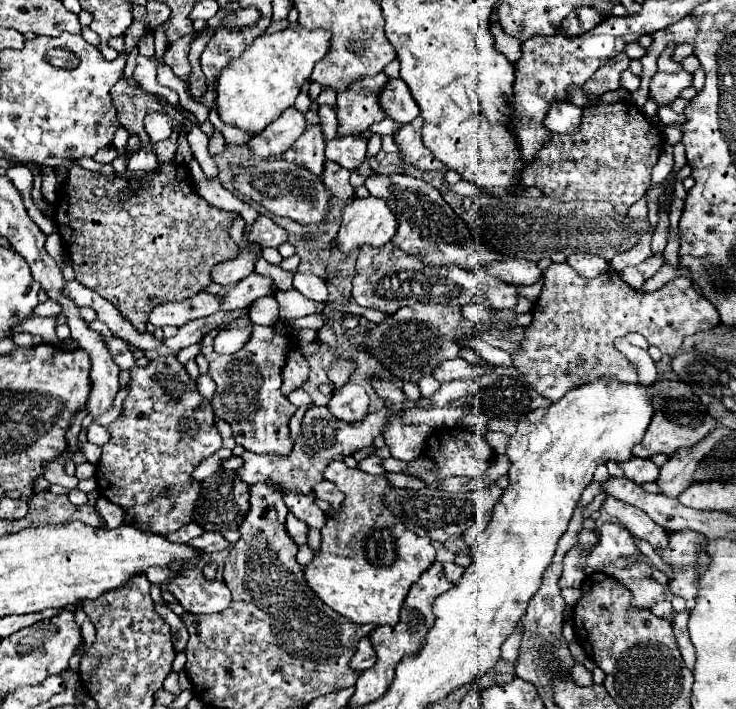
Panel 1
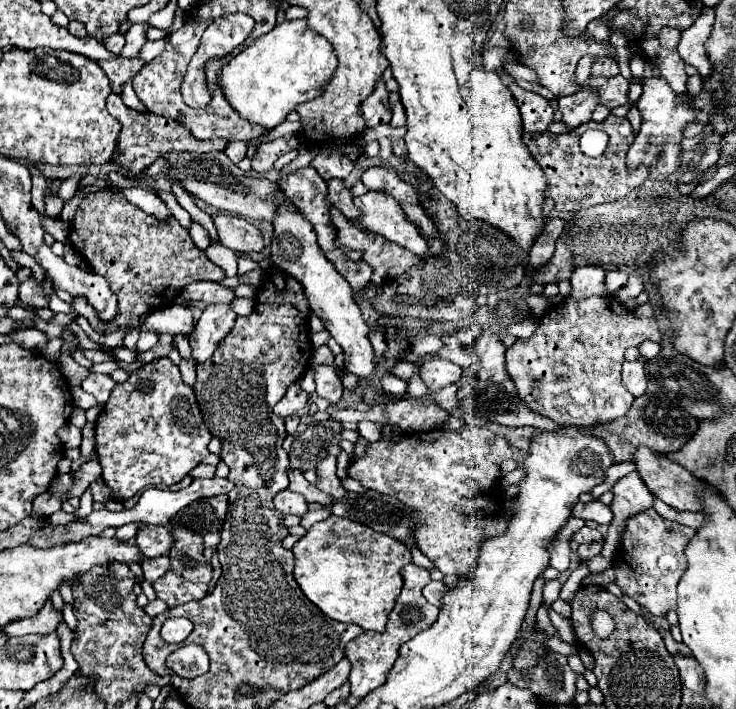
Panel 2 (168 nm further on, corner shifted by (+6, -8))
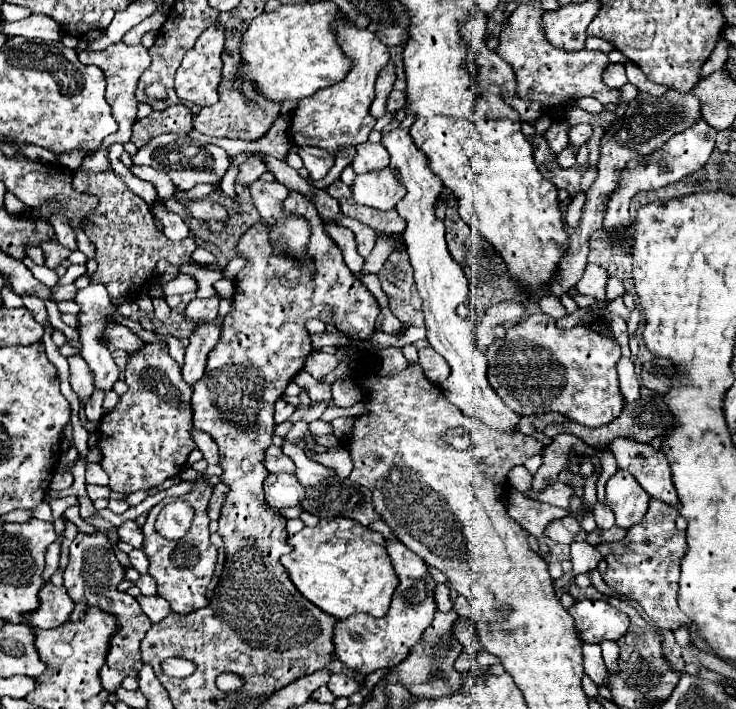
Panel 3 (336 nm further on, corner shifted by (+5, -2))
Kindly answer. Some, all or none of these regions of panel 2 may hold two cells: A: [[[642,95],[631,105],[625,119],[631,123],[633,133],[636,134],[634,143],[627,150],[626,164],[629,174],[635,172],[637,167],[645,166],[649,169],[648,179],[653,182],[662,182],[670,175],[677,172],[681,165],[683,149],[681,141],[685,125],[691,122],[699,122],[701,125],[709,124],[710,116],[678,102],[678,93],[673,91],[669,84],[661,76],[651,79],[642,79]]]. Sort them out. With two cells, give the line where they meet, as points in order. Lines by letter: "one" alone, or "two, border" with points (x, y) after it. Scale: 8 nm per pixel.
A: two, border (636, 105), (642, 122), (639, 130), (635, 133)

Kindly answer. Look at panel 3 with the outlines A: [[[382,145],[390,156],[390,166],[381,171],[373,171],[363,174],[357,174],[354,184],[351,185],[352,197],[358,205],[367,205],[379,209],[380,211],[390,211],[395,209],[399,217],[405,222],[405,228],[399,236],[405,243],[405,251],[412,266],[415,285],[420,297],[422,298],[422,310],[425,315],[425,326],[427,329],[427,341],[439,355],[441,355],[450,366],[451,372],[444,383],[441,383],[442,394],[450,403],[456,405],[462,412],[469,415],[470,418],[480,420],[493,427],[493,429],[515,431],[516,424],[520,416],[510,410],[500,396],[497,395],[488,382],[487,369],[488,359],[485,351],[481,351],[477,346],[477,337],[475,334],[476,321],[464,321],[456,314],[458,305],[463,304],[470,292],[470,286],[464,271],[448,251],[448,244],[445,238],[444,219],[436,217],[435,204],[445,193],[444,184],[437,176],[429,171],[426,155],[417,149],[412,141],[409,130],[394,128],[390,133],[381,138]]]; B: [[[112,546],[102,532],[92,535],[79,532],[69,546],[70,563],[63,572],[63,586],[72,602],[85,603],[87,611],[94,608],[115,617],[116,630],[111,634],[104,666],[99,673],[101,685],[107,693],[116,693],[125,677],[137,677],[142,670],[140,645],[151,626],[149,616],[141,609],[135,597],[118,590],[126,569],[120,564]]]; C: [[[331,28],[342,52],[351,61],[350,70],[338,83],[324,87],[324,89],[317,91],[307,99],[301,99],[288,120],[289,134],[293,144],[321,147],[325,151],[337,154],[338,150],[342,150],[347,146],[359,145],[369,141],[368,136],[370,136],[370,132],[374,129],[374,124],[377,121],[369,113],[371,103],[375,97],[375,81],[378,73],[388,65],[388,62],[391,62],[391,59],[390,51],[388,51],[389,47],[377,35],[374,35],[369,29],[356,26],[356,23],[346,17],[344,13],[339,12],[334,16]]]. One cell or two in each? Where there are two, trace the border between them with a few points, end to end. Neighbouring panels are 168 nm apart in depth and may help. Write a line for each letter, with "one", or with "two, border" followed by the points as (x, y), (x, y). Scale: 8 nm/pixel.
A: two, border (389, 166), (405, 189), (395, 208)
B: one
C: one

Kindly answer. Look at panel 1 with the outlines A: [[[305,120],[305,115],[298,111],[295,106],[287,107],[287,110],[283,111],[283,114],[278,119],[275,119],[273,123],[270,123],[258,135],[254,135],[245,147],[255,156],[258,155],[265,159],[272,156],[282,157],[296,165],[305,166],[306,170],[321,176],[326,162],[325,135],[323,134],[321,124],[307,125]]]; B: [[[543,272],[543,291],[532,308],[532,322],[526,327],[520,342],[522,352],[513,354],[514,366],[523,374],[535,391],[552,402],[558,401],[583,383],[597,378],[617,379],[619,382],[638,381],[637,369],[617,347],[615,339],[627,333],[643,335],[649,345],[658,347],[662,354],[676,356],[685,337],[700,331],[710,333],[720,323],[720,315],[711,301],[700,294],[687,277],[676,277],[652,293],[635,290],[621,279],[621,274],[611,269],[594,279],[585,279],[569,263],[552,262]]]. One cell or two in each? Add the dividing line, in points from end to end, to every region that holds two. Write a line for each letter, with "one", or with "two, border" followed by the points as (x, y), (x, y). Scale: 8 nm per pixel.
A: two, border (306, 124), (301, 134), (280, 156)
B: one

